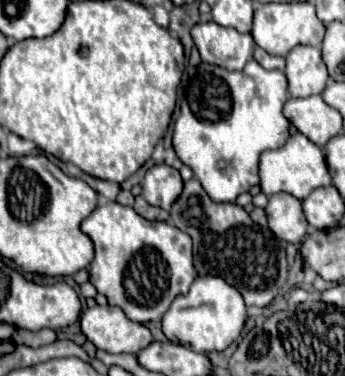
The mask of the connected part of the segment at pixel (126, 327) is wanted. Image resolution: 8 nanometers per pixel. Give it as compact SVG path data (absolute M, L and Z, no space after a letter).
M94 306L80 316L84 336L100 350L112 354L136 354L152 344L152 332L136 324L116 306Z

